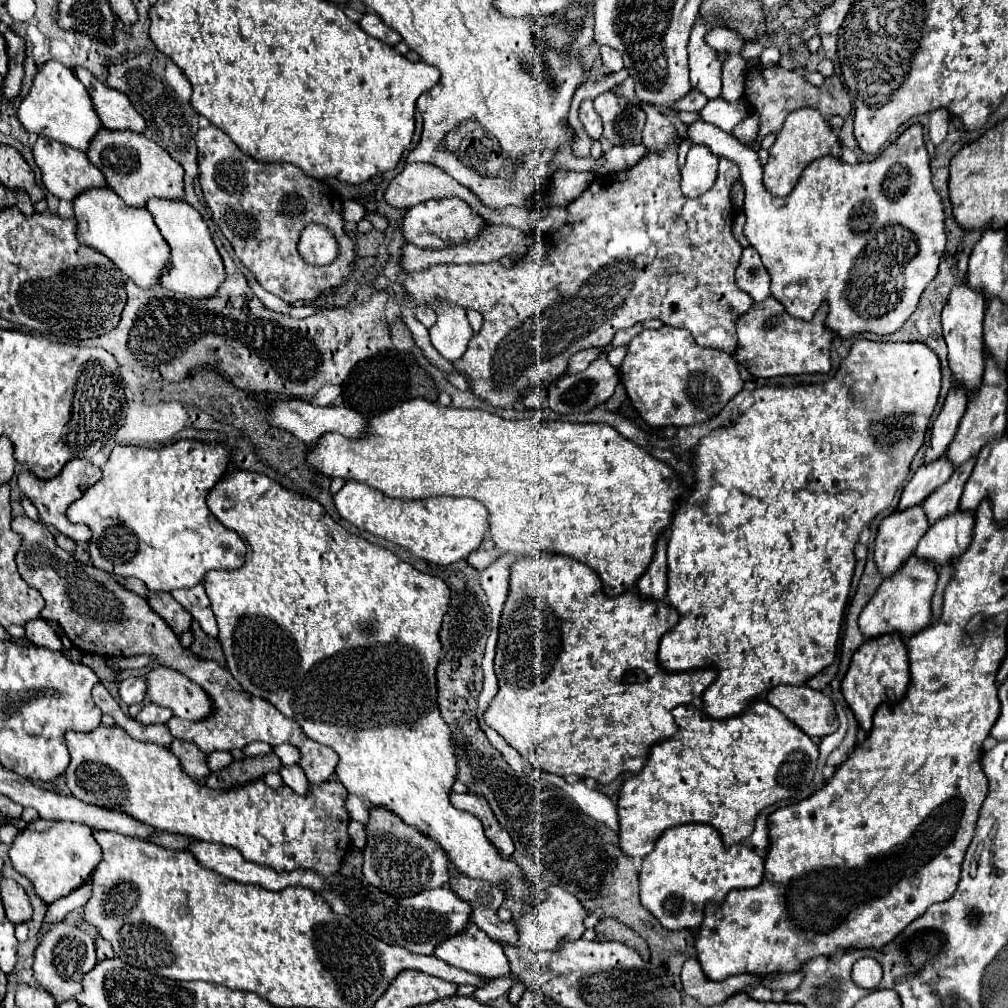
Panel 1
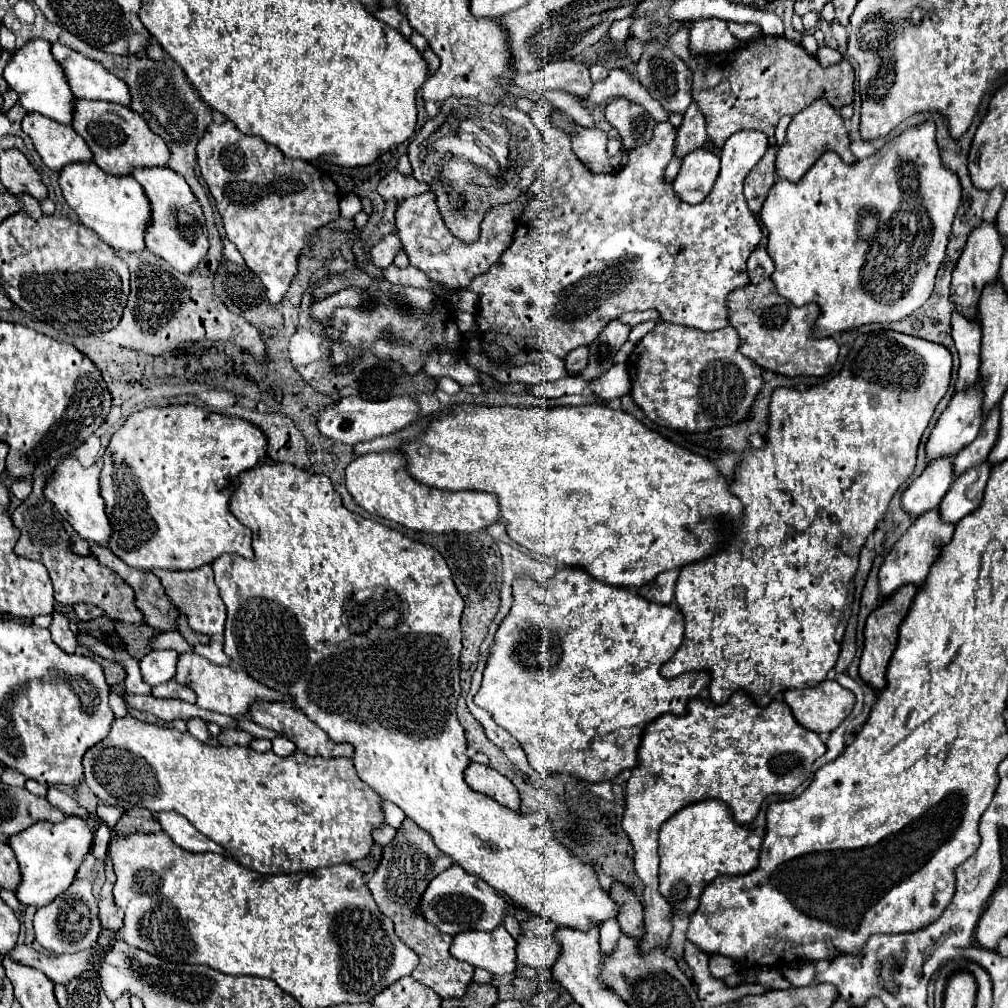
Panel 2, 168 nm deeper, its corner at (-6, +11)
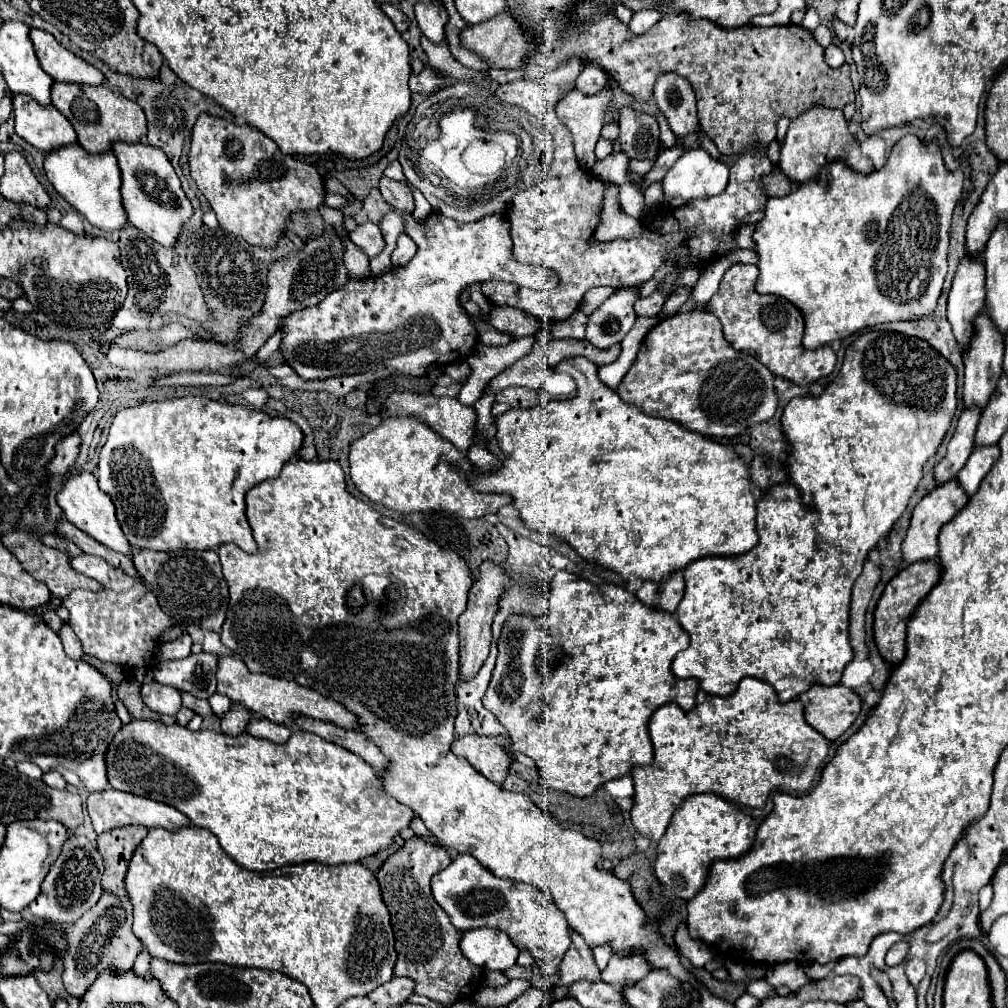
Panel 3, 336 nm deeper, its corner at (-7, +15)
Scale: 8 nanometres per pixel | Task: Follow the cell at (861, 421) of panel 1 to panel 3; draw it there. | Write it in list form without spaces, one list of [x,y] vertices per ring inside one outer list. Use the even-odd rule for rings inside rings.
[[[867,332],[861,334],[845,352],[845,360],[841,366],[841,372],[837,374],[837,378],[825,388],[825,392],[821,396],[805,396],[805,398],[793,398],[783,412],[781,424],[783,424],[783,432],[793,448],[791,452],[791,460],[789,460],[789,484],[779,484],[767,490],[767,494],[759,500],[757,504],[757,532],[759,532],[759,544],[743,554],[743,556],[731,556],[729,560],[717,558],[717,560],[695,560],[693,564],[689,564],[683,570],[685,576],[685,596],[677,608],[679,616],[679,624],[689,632],[689,648],[681,650],[675,660],[673,660],[673,674],[679,678],[695,678],[701,684],[701,690],[707,694],[715,694],[715,696],[729,696],[735,692],[737,684],[741,678],[751,676],[751,678],[759,678],[769,682],[779,700],[793,700],[799,698],[805,704],[805,718],[807,722],[821,732],[827,740],[837,740],[841,734],[845,734],[845,730],[855,722],[857,714],[861,712],[861,698],[847,686],[837,684],[837,686],[813,686],[819,684],[817,676],[821,676],[823,670],[837,670],[843,672],[843,668],[853,660],[853,648],[849,644],[849,600],[851,600],[851,588],[855,584],[855,580],[859,578],[863,563],[867,560],[867,554],[875,547],[878,542],[889,534],[889,530],[893,528],[893,524],[899,520],[899,516],[905,512],[911,494],[915,492],[919,480],[923,478],[923,466],[925,462],[935,456],[937,448],[941,446],[955,408],[957,408],[957,372],[955,368],[935,350],[929,348],[929,344],[925,344],[923,340],[917,338],[909,338],[903,336],[899,332]]]

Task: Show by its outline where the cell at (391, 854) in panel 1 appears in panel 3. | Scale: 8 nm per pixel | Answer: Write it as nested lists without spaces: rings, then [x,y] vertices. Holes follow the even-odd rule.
[[[415,836],[413,840],[407,840],[399,852],[389,856],[375,874],[381,884],[383,900],[391,912],[391,926],[395,934],[397,964],[393,976],[411,978],[415,982],[415,994],[441,1004],[455,1002],[483,986],[483,970],[471,964],[459,950],[463,932],[449,924],[445,910],[431,894],[429,880],[449,864],[449,852],[443,846],[429,846]]]

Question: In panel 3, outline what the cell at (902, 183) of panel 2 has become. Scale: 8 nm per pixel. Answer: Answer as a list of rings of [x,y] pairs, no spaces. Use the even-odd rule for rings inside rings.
[[[903,136],[887,164],[881,170],[875,170],[869,176],[861,176],[861,174],[853,174],[853,170],[849,170],[843,162],[833,162],[829,166],[823,168],[819,180],[815,182],[807,182],[807,184],[799,184],[799,188],[783,198],[769,198],[767,208],[763,212],[763,218],[757,222],[755,232],[753,232],[753,242],[755,242],[755,252],[757,252],[757,268],[759,268],[759,278],[755,282],[755,290],[759,294],[777,294],[785,300],[789,300],[791,304],[795,304],[803,318],[805,318],[805,338],[803,338],[803,346],[807,350],[815,350],[823,344],[831,344],[835,340],[843,340],[867,326],[875,326],[875,324],[885,324],[885,322],[909,322],[909,320],[921,320],[929,314],[933,314],[933,310],[937,308],[937,300],[941,296],[941,286],[947,274],[947,246],[949,246],[949,228],[951,228],[951,216],[953,216],[953,208],[957,204],[957,200],[963,194],[963,174],[953,174],[945,168],[943,160],[941,160],[941,152],[937,142],[931,144],[923,144],[917,136]]]

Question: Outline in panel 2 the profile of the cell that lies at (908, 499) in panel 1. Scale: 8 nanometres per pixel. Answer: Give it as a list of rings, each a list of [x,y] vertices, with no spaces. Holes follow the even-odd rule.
[[[980,386],[956,394],[948,408],[936,422],[928,442],[926,442],[926,464],[938,460],[940,456],[956,456],[964,446],[968,446],[980,432],[980,396],[976,392]]]

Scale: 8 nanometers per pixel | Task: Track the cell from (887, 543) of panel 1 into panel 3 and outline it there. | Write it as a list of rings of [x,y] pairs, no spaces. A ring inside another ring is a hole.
[[[975,406],[975,408],[963,410],[957,430],[947,446],[947,456],[935,466],[935,478],[939,484],[955,478],[957,472],[965,466],[969,454],[975,448],[975,430],[977,430],[979,418],[981,418],[981,408]]]

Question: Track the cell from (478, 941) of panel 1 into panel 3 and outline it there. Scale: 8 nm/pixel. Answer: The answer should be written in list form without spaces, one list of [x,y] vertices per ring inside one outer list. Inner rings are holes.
[[[477,928],[467,930],[461,938],[461,952],[469,958],[469,962],[481,966],[483,970],[507,970],[515,966],[519,950],[513,946],[509,936],[501,930]]]

